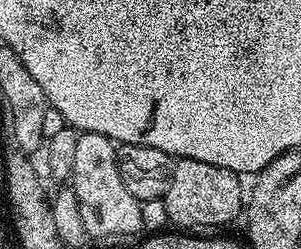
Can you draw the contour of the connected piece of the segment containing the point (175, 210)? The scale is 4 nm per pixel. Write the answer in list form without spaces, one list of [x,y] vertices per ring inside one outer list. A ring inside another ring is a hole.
[[[183,157],[174,161],[174,170],[168,183],[168,191],[164,198],[167,207],[167,219],[171,226],[182,231],[202,231],[205,225],[226,225],[234,216],[241,214],[244,209],[244,185],[240,182],[239,174],[216,167],[212,163],[200,163],[200,159]]]

